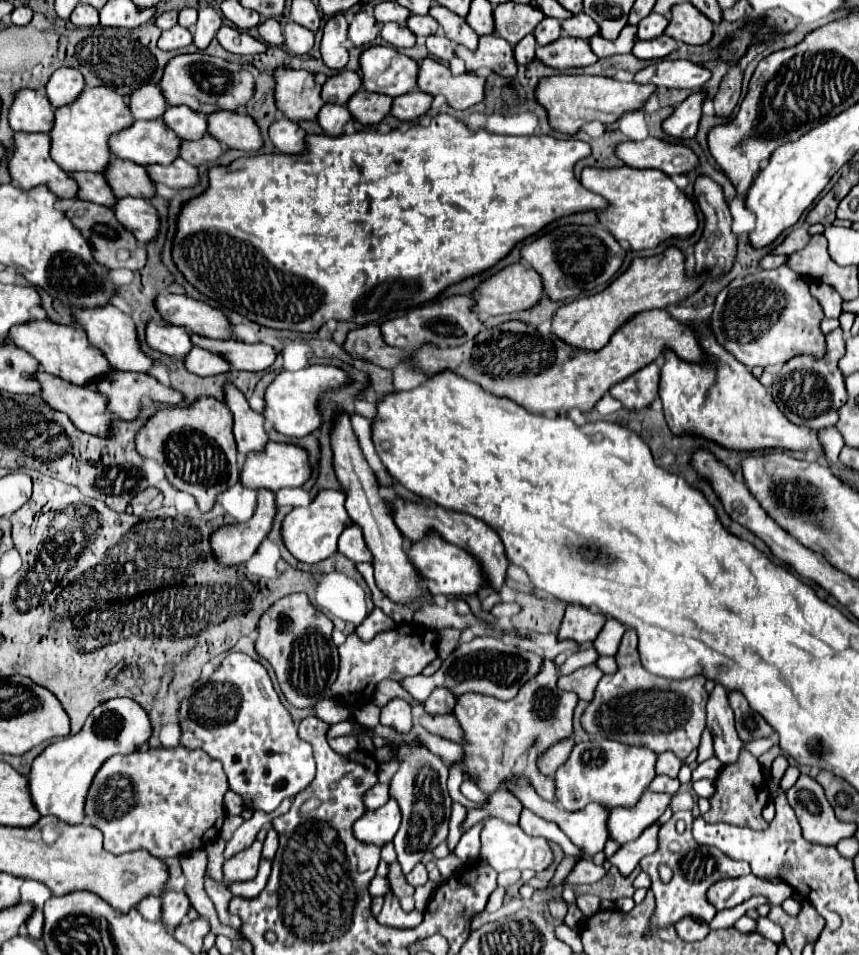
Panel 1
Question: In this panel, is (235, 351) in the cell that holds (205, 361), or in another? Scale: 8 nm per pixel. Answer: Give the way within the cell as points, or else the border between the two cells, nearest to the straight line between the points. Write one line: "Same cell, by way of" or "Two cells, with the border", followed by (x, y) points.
Two cells, with the border (194, 346), (200, 346), (205, 350), (210, 350), (211, 352), (224, 356), (225, 360), (229, 362), (229, 364), (232, 366), (232, 369)

